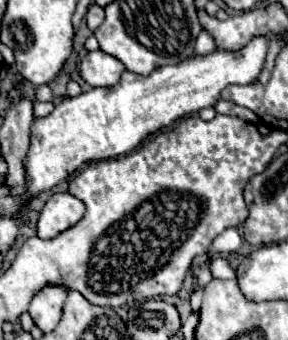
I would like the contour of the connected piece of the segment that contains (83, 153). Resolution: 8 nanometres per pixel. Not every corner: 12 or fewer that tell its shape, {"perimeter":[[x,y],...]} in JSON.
{"perimeter":[[271,35],[63,99],[31,125],[27,195],[131,153],[227,85]]}

